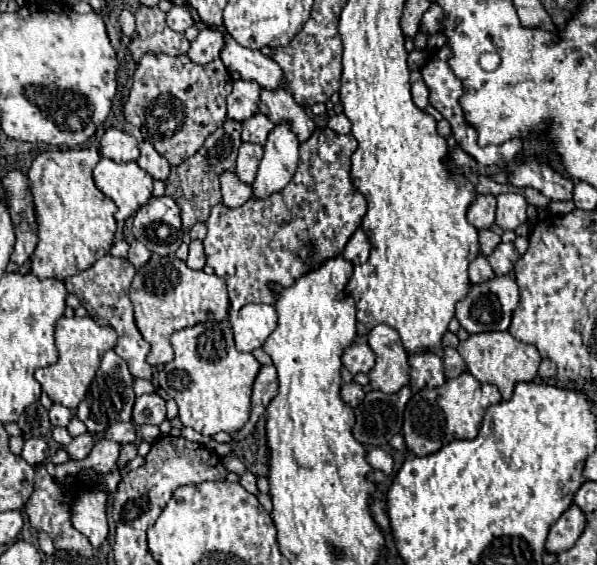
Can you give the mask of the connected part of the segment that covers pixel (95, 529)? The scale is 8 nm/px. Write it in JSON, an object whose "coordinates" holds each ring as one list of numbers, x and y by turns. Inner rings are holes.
{"coordinates":[[98,487,82,489,72,503,72,525,86,535,94,547,98,547,109,534,106,505,108,493]]}

